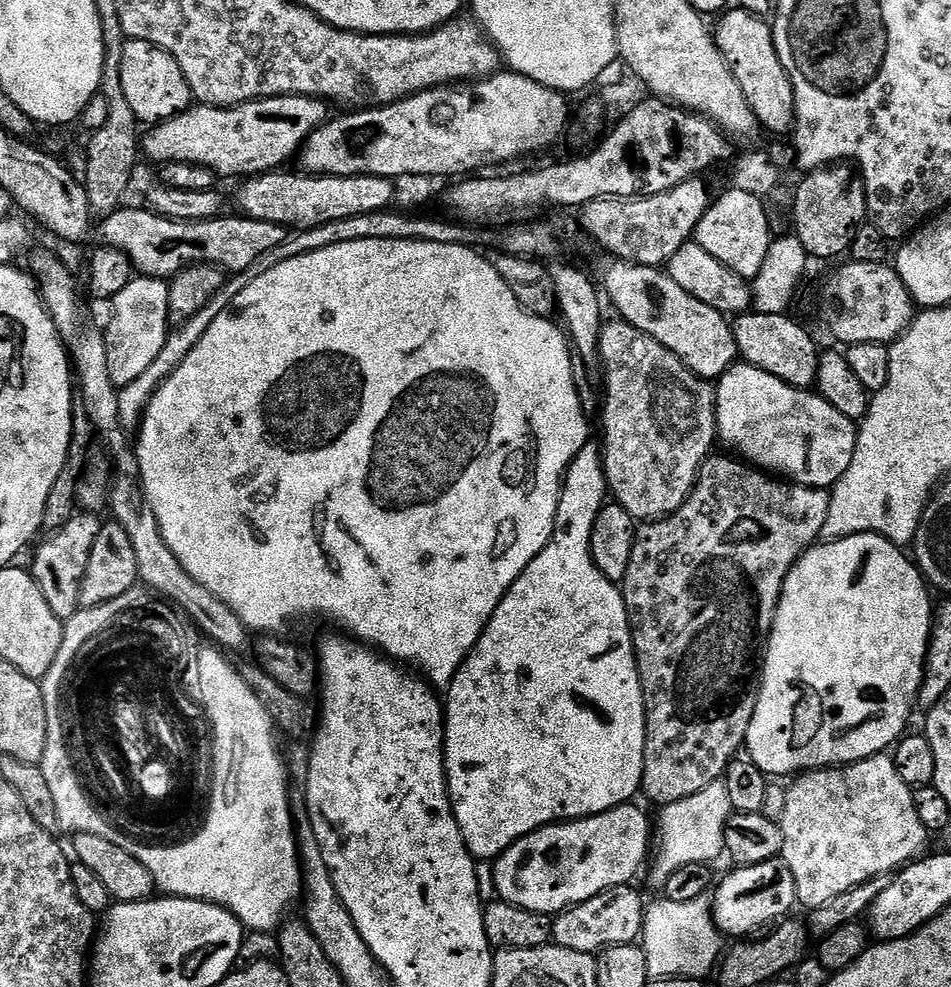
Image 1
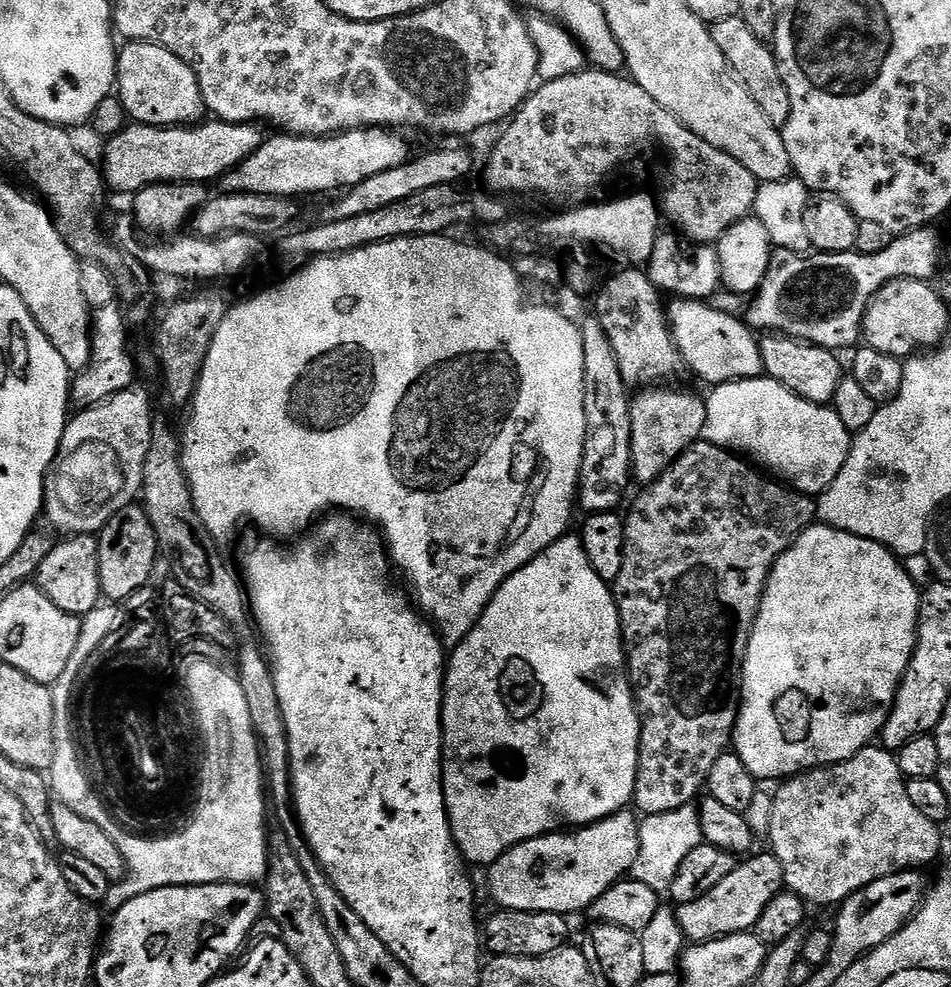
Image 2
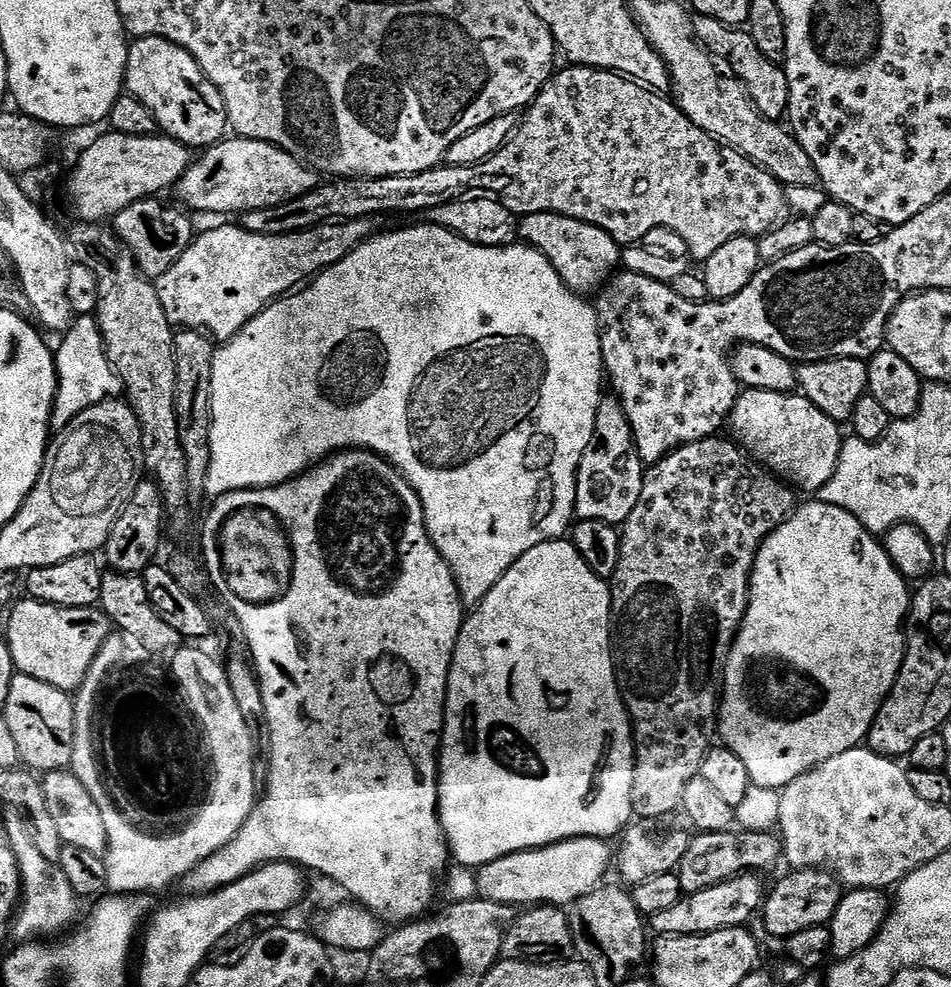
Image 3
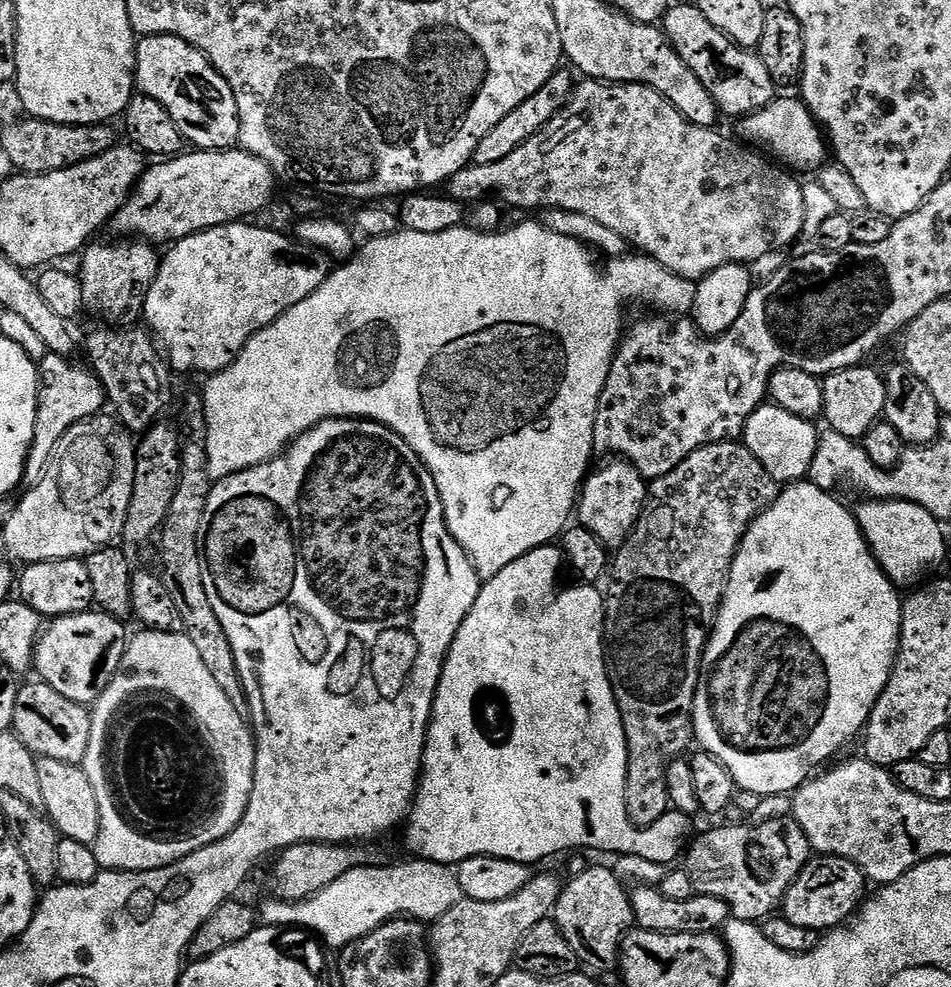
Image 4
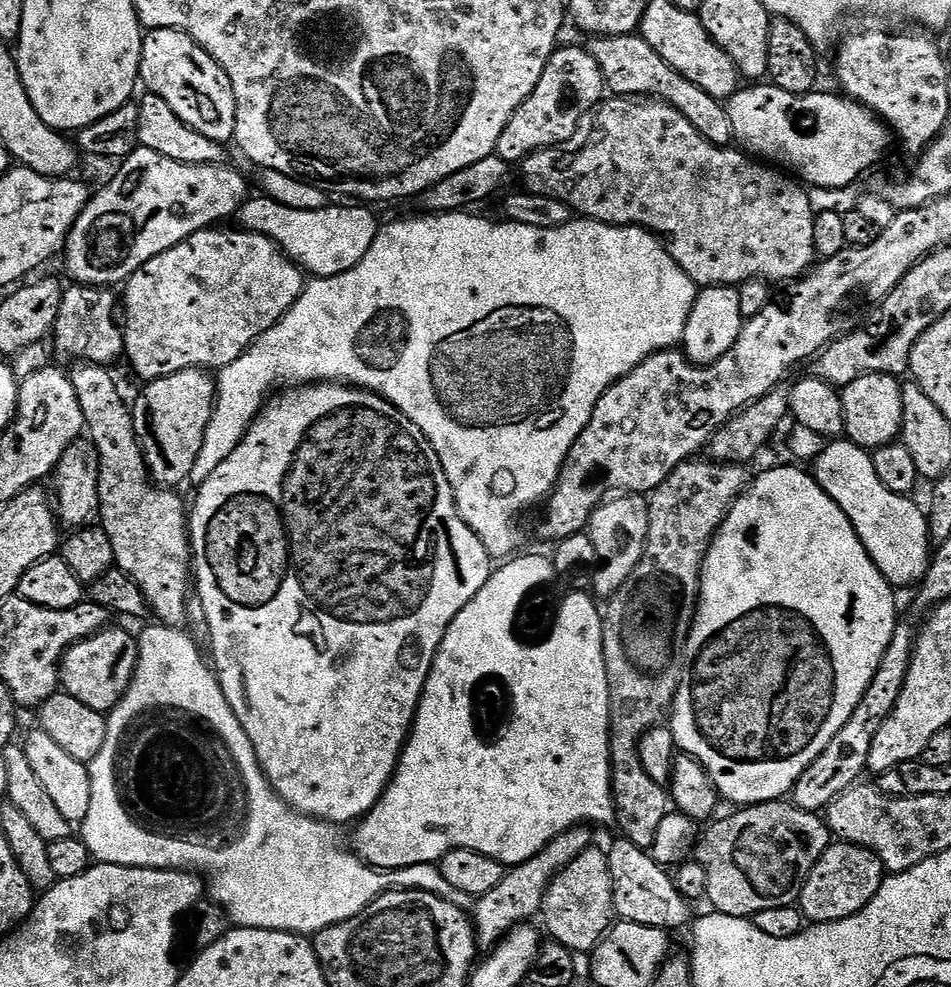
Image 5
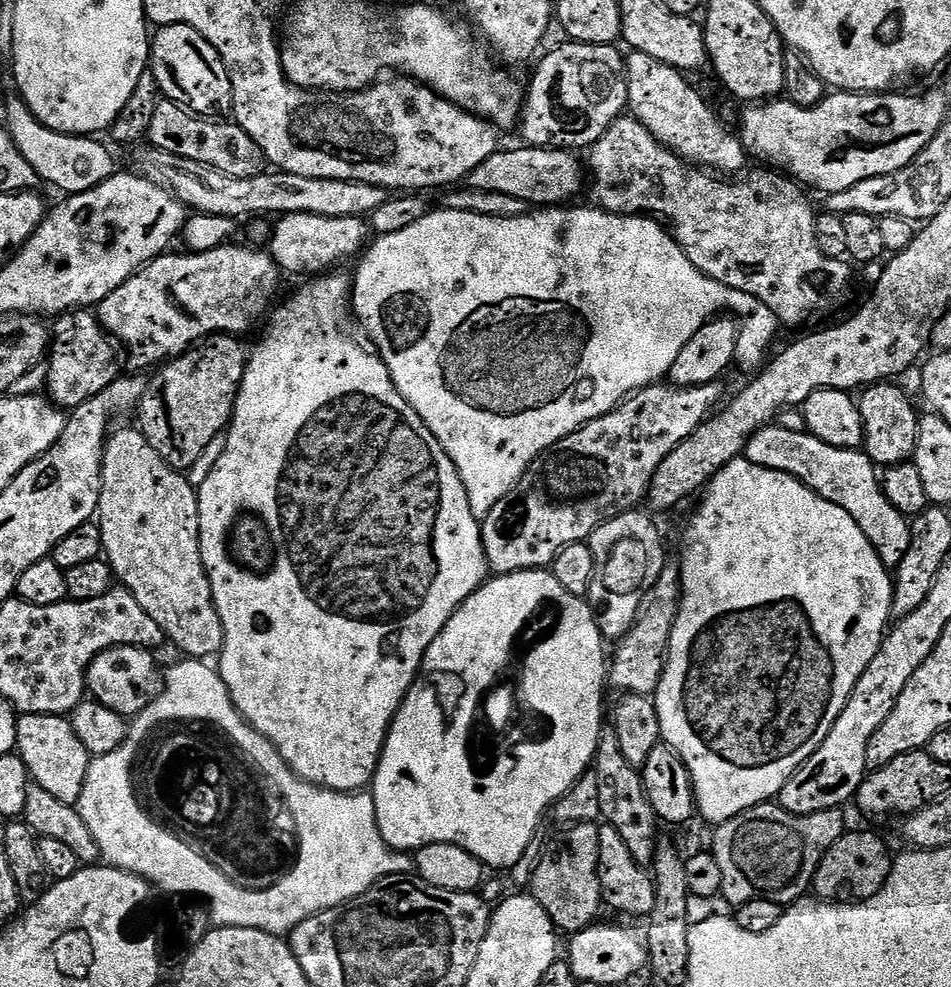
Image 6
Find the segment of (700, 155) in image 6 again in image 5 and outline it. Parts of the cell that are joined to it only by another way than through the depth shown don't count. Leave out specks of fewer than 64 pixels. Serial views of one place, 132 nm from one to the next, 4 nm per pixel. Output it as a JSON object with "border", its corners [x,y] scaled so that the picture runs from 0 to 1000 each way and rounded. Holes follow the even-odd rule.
{"border":[[[666,34],[664,36],[629,36],[621,44],[623,58],[633,71],[635,84],[640,94],[698,101],[705,107],[709,107],[709,111],[713,111],[717,116],[717,120],[721,120],[721,124],[726,124],[726,128],[730,128],[730,132],[734,132],[734,136],[738,136],[740,142],[746,142],[747,145],[754,148],[766,148],[771,145],[772,128],[768,124],[764,108],[747,95],[742,95],[742,91],[738,91],[738,87],[730,87],[730,83],[726,83],[726,79],[717,79],[717,75],[713,75],[713,71],[709,71],[709,67],[705,67],[705,63],[699,63],[688,52],[688,47],[683,47],[683,43],[679,43],[671,34]]]}

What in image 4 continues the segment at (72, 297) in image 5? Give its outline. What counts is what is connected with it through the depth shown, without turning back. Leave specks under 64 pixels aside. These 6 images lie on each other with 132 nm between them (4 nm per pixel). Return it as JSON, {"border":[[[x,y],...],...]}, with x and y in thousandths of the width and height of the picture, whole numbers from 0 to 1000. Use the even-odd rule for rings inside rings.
{"border":[[[126,241],[123,247],[101,247],[97,245],[87,252],[83,260],[84,272],[82,279],[86,290],[86,302],[88,311],[93,316],[103,316],[107,320],[130,320],[139,311],[150,305],[154,290],[162,286],[162,282],[168,273],[169,256],[163,255],[159,246],[147,241]]]}

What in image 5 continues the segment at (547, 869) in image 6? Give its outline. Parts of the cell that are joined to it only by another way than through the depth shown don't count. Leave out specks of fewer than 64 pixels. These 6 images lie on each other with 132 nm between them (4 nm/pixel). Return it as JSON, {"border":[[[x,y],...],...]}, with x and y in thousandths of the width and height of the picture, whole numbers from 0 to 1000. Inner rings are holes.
{"border":[[[634,858],[617,859],[599,873],[599,877],[595,877],[595,881],[587,884],[574,902],[568,928],[576,939],[575,947],[604,967],[621,967],[630,958],[631,951],[644,939],[648,928],[639,865]]]}

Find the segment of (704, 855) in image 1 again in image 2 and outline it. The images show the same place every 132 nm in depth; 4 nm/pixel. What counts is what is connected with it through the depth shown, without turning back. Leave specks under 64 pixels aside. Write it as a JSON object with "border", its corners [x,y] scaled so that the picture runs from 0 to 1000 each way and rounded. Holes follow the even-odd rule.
{"border":[[[731,816],[714,818],[700,825],[677,827],[672,834],[672,861],[661,889],[683,898],[689,904],[701,905],[708,896],[713,878],[726,862],[739,854],[735,820]]]}

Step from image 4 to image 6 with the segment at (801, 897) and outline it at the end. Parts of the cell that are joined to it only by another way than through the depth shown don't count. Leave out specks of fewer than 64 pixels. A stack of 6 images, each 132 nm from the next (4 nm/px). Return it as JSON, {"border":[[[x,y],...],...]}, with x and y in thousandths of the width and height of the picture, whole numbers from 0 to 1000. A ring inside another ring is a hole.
{"border":[[[891,842],[864,869],[854,891],[853,903],[868,914],[914,912],[927,900],[938,880],[939,866],[931,853],[917,843]]]}

